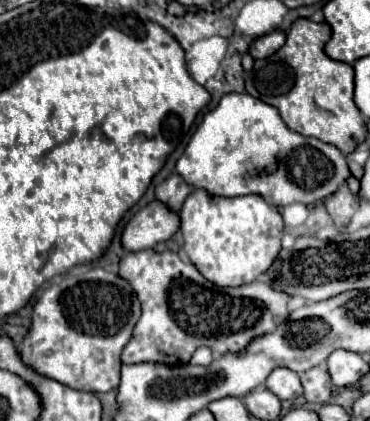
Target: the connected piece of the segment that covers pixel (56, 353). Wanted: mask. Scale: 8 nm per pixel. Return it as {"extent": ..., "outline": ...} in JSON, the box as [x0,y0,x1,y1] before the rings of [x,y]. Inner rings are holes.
{"extent":[19,267,141,393],"outline":[[[79,267],[71,277],[49,285],[37,297],[31,313],[31,327],[23,339],[23,349],[19,351],[21,361],[35,373],[55,379],[71,389],[93,393],[117,389],[121,367],[119,355],[131,339],[131,329],[135,327],[135,321],[139,321],[139,313],[141,305],[135,297],[135,291],[117,273],[109,273],[101,267]]]}

